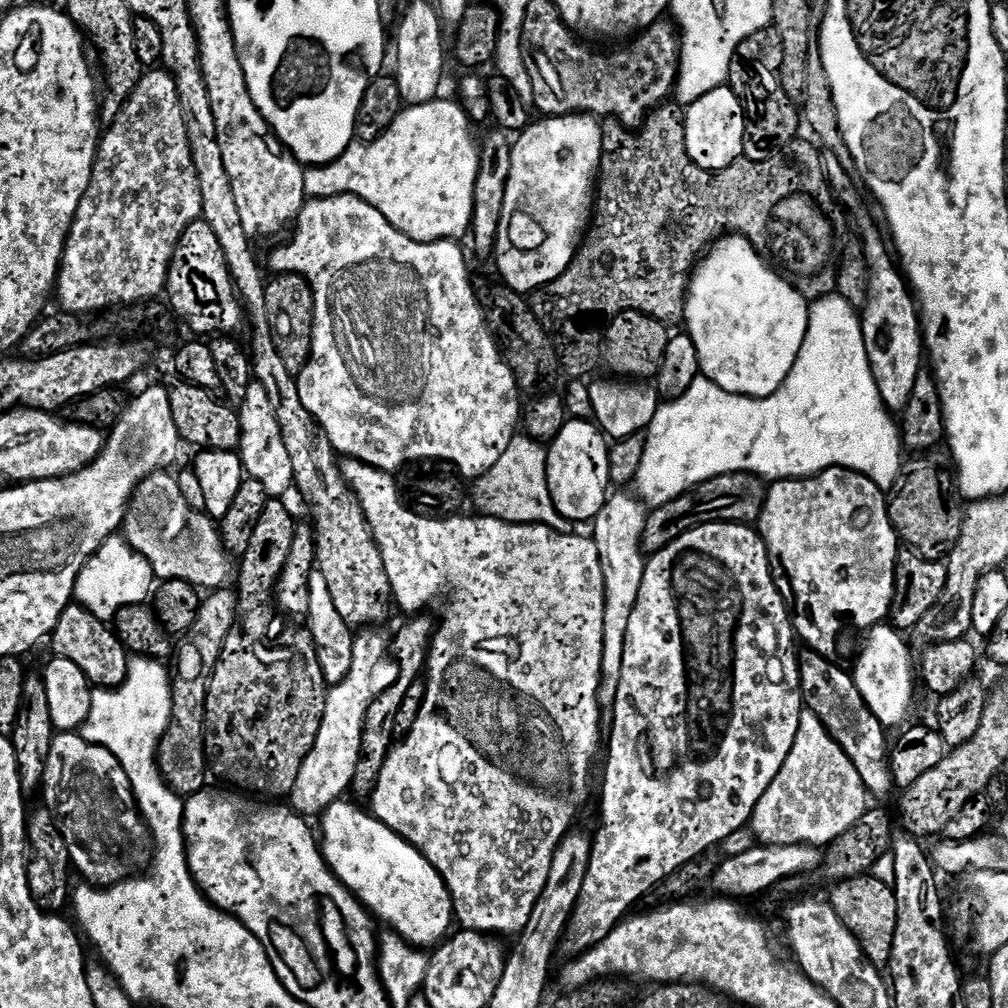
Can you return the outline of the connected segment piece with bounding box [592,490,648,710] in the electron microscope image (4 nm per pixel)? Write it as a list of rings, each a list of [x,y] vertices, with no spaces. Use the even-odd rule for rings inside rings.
[[[624,490],[613,493],[606,501],[601,512],[592,522],[592,537],[599,547],[604,574],[604,593],[606,606],[603,612],[603,674],[599,686],[601,709],[610,710],[616,705],[618,688],[621,685],[622,662],[625,656],[626,632],[629,630],[630,617],[637,604],[638,591],[645,577],[646,556],[643,551],[642,534],[645,532],[645,505],[633,494]]]

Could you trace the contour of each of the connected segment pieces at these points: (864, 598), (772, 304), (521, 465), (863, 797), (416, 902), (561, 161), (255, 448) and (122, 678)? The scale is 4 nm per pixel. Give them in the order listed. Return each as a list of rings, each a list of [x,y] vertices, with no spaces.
[[[828,468],[819,472],[817,476],[801,476],[799,480],[777,480],[767,485],[768,497],[762,506],[762,514],[758,521],[758,531],[768,548],[769,557],[772,559],[772,577],[780,593],[784,595],[784,602],[792,618],[792,627],[795,628],[797,637],[808,643],[807,647],[818,655],[835,657],[835,652],[840,648],[840,635],[847,628],[861,628],[867,630],[875,624],[883,624],[889,619],[894,598],[894,586],[896,585],[896,559],[902,551],[902,541],[897,536],[894,526],[890,522],[888,513],[888,497],[885,489],[877,486],[870,478],[862,473],[849,468]]]
[[[728,234],[717,240],[696,265],[684,307],[683,323],[688,324],[686,335],[698,350],[703,379],[713,380],[722,390],[739,396],[759,398],[774,394],[786,382],[802,350],[809,307],[809,301],[801,296],[795,283],[781,275],[745,236]]]
[[[517,434],[512,437],[506,454],[483,476],[471,485],[470,500],[476,503],[475,511],[493,516],[511,524],[546,524],[554,532],[572,532],[574,524],[555,509],[547,482],[548,454],[545,445],[537,440]]]
[[[806,710],[798,722],[798,738],[774,782],[758,802],[750,821],[750,829],[760,844],[815,844],[831,846],[842,834],[859,824],[865,812],[870,808],[870,795],[859,777],[858,770],[847,756],[846,751],[828,732],[828,728],[819,720],[818,715]]]
[[[335,800],[322,814],[322,851],[328,869],[377,921],[385,920],[406,943],[421,950],[439,945],[454,928],[452,895],[442,874],[418,848],[390,830],[371,811],[363,812],[346,801]]]
[[[587,114],[549,116],[529,123],[515,137],[510,162],[510,182],[506,182],[506,202],[502,206],[502,222],[494,249],[496,268],[507,287],[521,294],[531,294],[537,288],[554,282],[576,257],[582,233],[590,220],[590,205],[598,184],[600,159],[604,153],[604,130],[597,117]]]
[[[253,383],[246,390],[246,398],[238,406],[240,413],[240,447],[238,455],[244,464],[247,479],[262,482],[269,497],[284,498],[288,491],[293,491],[296,475],[290,463],[290,453],[286,450],[286,442],[282,442],[282,426],[278,426],[276,407],[270,402],[266,390]]]
[[[73,602],[68,605],[66,610],[62,610],[62,618],[58,618],[58,626],[54,626],[50,637],[51,644],[56,656],[74,662],[74,666],[78,666],[78,670],[82,670],[82,674],[86,674],[89,684],[96,688],[118,688],[122,686],[122,682],[126,682],[130,659],[128,649],[125,648],[123,642],[116,637],[115,631],[105,621],[98,619],[94,614],[90,614],[79,602]]]

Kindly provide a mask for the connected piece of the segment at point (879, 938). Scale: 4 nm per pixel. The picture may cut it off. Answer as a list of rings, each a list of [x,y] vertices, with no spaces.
[[[874,875],[856,876],[852,880],[842,880],[830,897],[832,909],[838,918],[854,934],[871,964],[888,966],[892,962],[894,934],[899,926],[900,905],[896,901],[893,885],[879,881]]]

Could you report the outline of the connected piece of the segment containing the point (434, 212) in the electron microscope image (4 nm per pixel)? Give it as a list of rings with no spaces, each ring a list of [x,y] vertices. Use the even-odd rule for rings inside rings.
[[[444,99],[405,107],[374,142],[354,142],[333,164],[305,167],[305,197],[321,200],[327,196],[357,196],[374,206],[390,226],[422,242],[459,241],[460,236],[467,237],[472,227],[474,182],[478,178],[480,149],[476,144],[460,144],[460,136],[466,135],[470,129],[470,121],[455,99]]]

